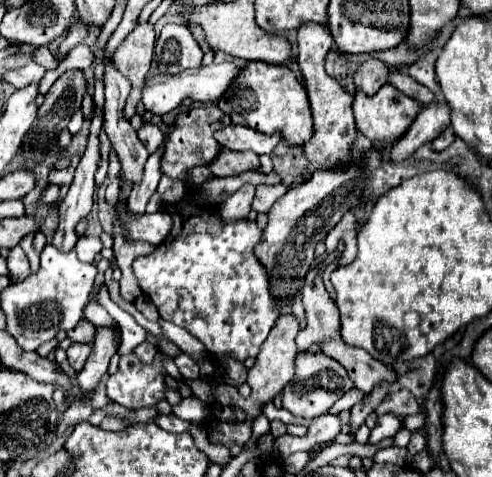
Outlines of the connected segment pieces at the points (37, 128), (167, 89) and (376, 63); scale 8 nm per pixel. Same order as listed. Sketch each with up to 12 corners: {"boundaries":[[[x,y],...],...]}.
{"boundaries":[[[65,71],[47,91],[23,151],[53,151],[81,107],[83,71]],[[211,63],[179,75],[155,75],[143,105],[169,113],[183,99],[221,99],[241,67]],[[367,59],[355,71],[355,89],[375,95],[387,83],[387,65]]]}

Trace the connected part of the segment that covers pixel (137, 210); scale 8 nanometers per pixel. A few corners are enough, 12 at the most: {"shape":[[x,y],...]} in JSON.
{"shape":[[163,147],[149,155],[145,177],[127,201],[127,213],[139,217],[155,193]]}

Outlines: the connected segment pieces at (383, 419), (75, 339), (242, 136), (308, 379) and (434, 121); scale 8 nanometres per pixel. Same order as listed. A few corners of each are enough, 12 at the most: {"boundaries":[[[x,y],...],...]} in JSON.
{"boundaries":[[[389,413],[377,419],[369,443],[393,437],[403,419]],[[81,321],[67,333],[71,343],[91,343],[93,325]],[[229,125],[215,131],[221,147],[265,155],[281,135]],[[299,353],[283,409],[315,419],[353,387],[323,353]],[[429,103],[391,149],[391,161],[407,159],[451,125],[451,107]]]}

